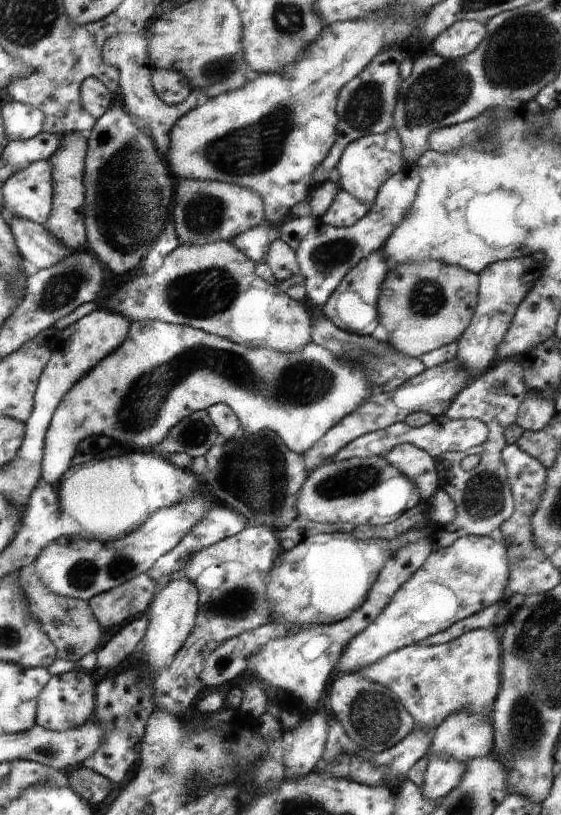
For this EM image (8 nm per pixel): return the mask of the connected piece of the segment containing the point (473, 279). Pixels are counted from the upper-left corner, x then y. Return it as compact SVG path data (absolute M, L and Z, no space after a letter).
M436 261L396 265L385 277L384 290L379 298L379 319L384 328L382 338L402 354L416 358L441 346L456 343L471 324L476 298L479 298L478 274L474 271Z

